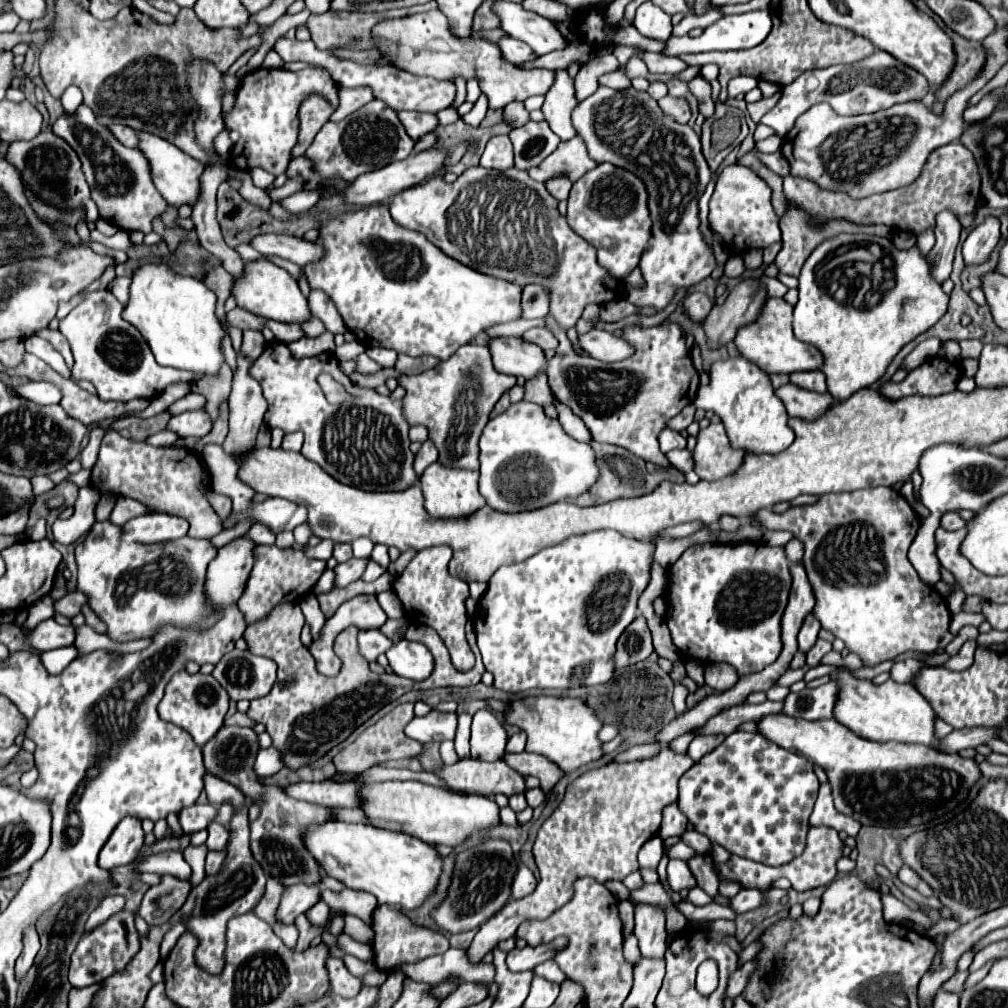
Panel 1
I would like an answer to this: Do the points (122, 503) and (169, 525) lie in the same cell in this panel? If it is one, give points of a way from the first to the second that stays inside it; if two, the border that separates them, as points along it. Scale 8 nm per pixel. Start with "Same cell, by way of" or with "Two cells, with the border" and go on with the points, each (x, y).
Two cells, with the border (120, 527), (123, 526), (123, 524), (126, 521), (129, 521), (131, 518), (148, 514), (151, 511)

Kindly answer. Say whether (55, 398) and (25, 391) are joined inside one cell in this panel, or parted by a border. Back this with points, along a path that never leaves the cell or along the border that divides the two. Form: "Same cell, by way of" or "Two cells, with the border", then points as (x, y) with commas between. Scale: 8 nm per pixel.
Same cell, by way of (40, 393)

